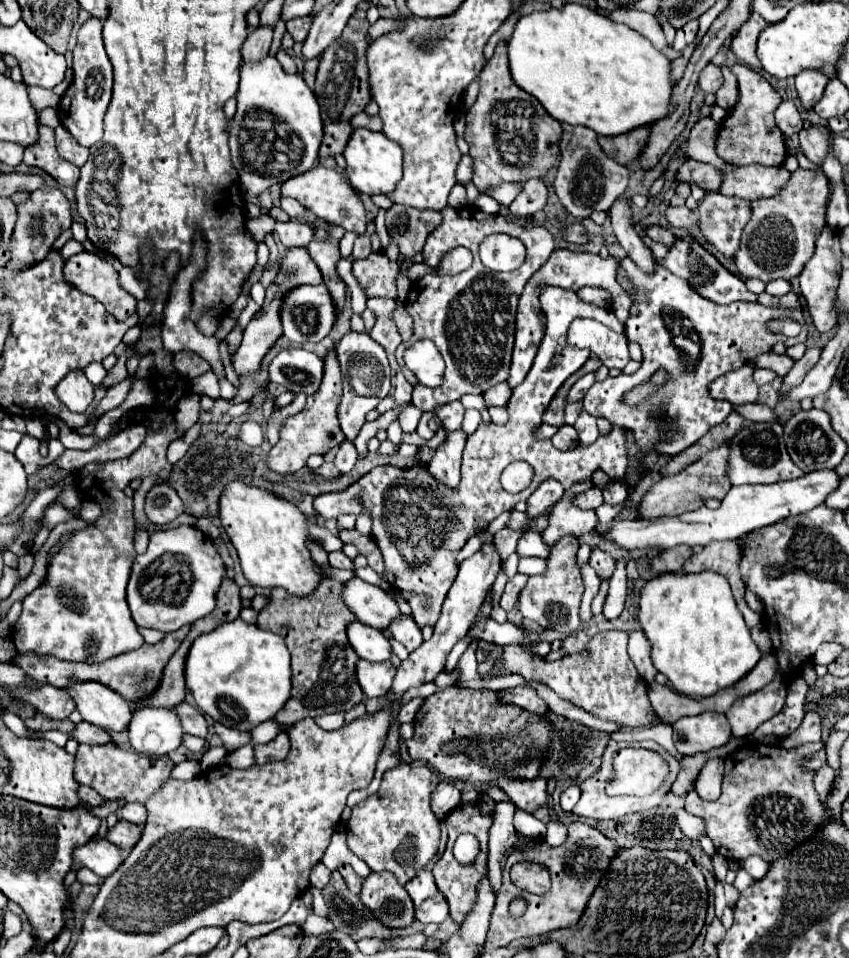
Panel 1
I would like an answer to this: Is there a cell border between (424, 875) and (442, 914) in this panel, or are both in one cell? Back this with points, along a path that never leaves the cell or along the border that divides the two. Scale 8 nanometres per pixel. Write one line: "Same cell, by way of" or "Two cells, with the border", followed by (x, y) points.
Two cells, with the border (414, 909), (419, 908), (419, 906), (427, 898), (433, 897), (435, 896), (435, 894), (437, 894), (437, 892), (440, 892)

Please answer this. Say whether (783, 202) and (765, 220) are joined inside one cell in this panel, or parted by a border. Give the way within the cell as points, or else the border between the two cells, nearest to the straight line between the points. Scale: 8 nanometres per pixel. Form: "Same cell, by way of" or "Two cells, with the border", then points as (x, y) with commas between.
Same cell, by way of (774, 214)

